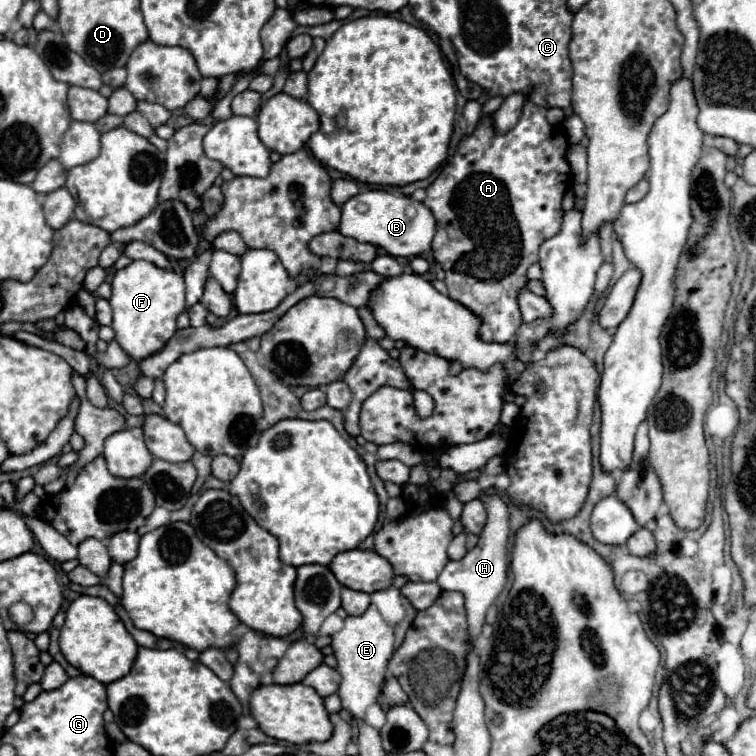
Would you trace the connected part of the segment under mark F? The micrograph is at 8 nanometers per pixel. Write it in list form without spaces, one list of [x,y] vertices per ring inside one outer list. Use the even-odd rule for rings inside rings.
[[[136,260],[116,272],[110,306],[114,312],[112,328],[116,332],[116,342],[130,358],[148,358],[160,352],[176,332],[176,318],[184,310],[184,278],[176,270],[168,272],[150,262]]]

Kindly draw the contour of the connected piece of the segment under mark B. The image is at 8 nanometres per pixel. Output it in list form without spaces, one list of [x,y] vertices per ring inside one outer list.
[[[366,190],[352,196],[342,206],[342,222],[338,232],[360,242],[376,244],[390,256],[420,256],[430,252],[436,220],[422,202],[416,202],[408,196],[396,196],[386,190]]]

